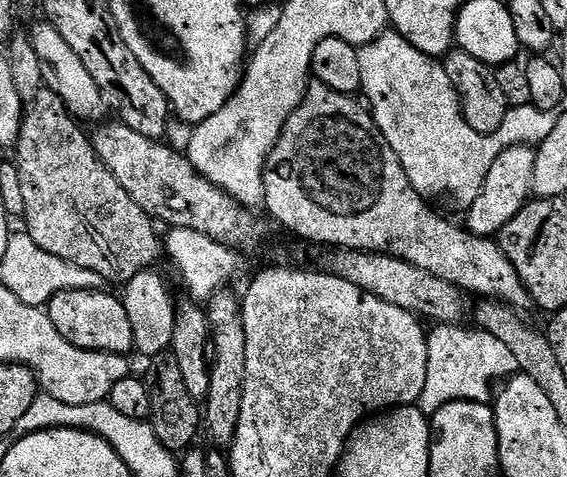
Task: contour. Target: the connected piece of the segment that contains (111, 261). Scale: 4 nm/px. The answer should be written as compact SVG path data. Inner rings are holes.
M43 88L36 96L36 100L32 100L25 107L25 114L22 117L22 127L20 128L19 140L16 147L16 165L20 174L20 185L24 192L24 215L25 233L32 236L32 240L36 240L36 244L40 244L40 248L44 248L44 252L52 252L52 256L60 256L60 260L64 260L68 264L76 264L76 268L88 268L88 272L96 272L101 276L103 283L119 282L125 284L131 282L140 272L157 267L159 264L158 257L161 259L164 254L164 242L158 238L159 227L156 225L155 219L144 212L144 208L140 208L140 204L136 204L136 200L132 200L132 196L128 196L128 192L124 192L124 188L120 188L120 180L116 180L112 176L112 172L101 162L100 156L94 151L94 143L91 135L81 130L79 119L71 114L70 109L64 104L64 100L60 100L60 96L56 96L56 92Z

